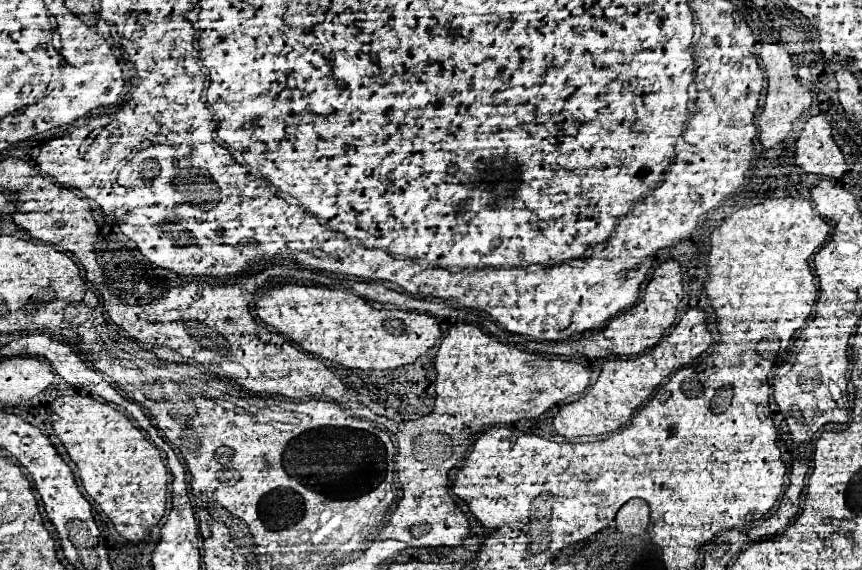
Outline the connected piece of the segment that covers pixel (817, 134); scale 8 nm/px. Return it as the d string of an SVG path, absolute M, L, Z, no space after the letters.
M816 114L804 124L796 140L794 158L796 164L810 174L822 174L838 180L846 172L844 154L836 146L824 114Z

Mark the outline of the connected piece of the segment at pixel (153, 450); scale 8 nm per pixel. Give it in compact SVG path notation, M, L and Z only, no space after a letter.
M62 396L50 402L54 434L64 444L70 460L78 466L90 498L112 520L118 534L130 544L150 538L152 526L160 522L166 510L168 470L160 450L146 438L134 422L114 406L88 396Z

